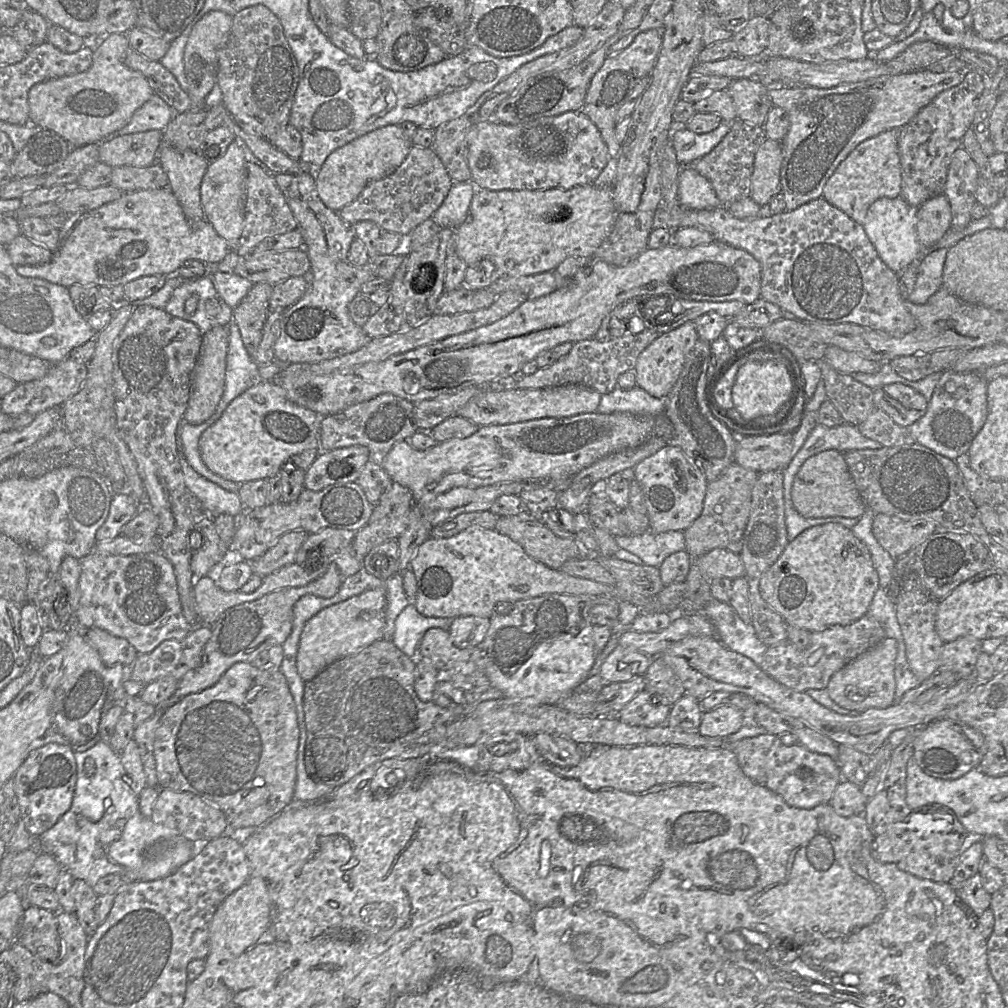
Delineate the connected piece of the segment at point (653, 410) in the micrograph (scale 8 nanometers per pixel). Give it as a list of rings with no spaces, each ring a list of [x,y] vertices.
[[[637,385],[629,390],[616,386],[610,393],[601,395],[596,412],[657,416],[665,414],[665,400],[651,396]]]

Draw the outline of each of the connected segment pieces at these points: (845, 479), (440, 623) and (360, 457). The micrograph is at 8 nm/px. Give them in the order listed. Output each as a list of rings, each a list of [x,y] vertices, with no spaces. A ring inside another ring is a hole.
[[[830,449],[808,458],[797,472],[791,499],[795,509],[805,518],[846,517],[859,519],[866,510],[843,453]]]
[[[410,603],[397,617],[391,641],[408,657],[416,659],[419,657],[419,645],[425,632],[430,628],[448,631],[453,619],[424,616]]]
[[[361,445],[321,451],[305,475],[305,489],[321,491],[330,485],[356,482],[368,458],[368,448]]]

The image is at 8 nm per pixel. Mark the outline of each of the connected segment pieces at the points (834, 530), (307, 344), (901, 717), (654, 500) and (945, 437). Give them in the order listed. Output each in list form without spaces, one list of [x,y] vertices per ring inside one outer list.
[[[840,523],[810,527],[785,547],[760,580],[762,598],[788,625],[809,632],[848,625],[864,615],[880,587],[867,546]]]
[[[300,197],[289,198],[287,202],[304,240],[298,249],[308,254],[311,270],[303,276],[309,281],[307,292],[283,311],[274,357],[284,363],[296,364],[315,363],[353,353],[369,338],[351,319],[348,306],[360,293],[362,284],[376,276],[369,264],[357,267],[331,256],[324,229],[306,203]]]
[[[690,636],[668,647],[660,656],[685,688],[685,695],[699,700],[713,692],[742,693],[781,714],[796,718],[838,745],[872,756],[890,734],[906,727],[924,727],[944,718],[949,709],[963,701],[981,682],[975,675],[962,678],[953,687],[924,704],[895,702],[884,709],[871,708],[855,715],[841,715],[814,701],[806,692],[789,689],[766,674],[751,659],[725,646],[717,637]]]
[[[669,443],[640,461],[633,469],[648,510],[648,531],[656,534],[678,530],[683,532],[701,515],[709,482],[680,447]]]
[[[943,371],[926,413],[907,427],[916,443],[952,460],[967,453],[988,415],[987,383],[979,372]]]

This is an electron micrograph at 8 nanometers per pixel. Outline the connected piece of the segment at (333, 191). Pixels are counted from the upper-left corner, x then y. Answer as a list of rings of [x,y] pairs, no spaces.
[[[397,124],[375,129],[337,148],[315,173],[320,199],[333,211],[341,210],[353,202],[369,182],[393,173],[405,160],[411,148],[411,139]]]

